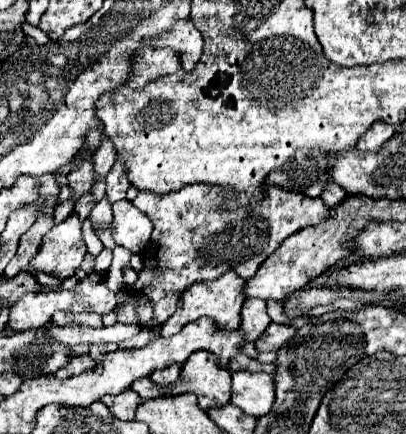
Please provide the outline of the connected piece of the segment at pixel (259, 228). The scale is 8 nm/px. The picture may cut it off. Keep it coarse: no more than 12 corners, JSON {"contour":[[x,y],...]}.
{"contour":[[186,185],[132,203],[156,227],[118,313],[154,325],[192,283],[250,279],[288,235],[320,225],[320,197]]}

